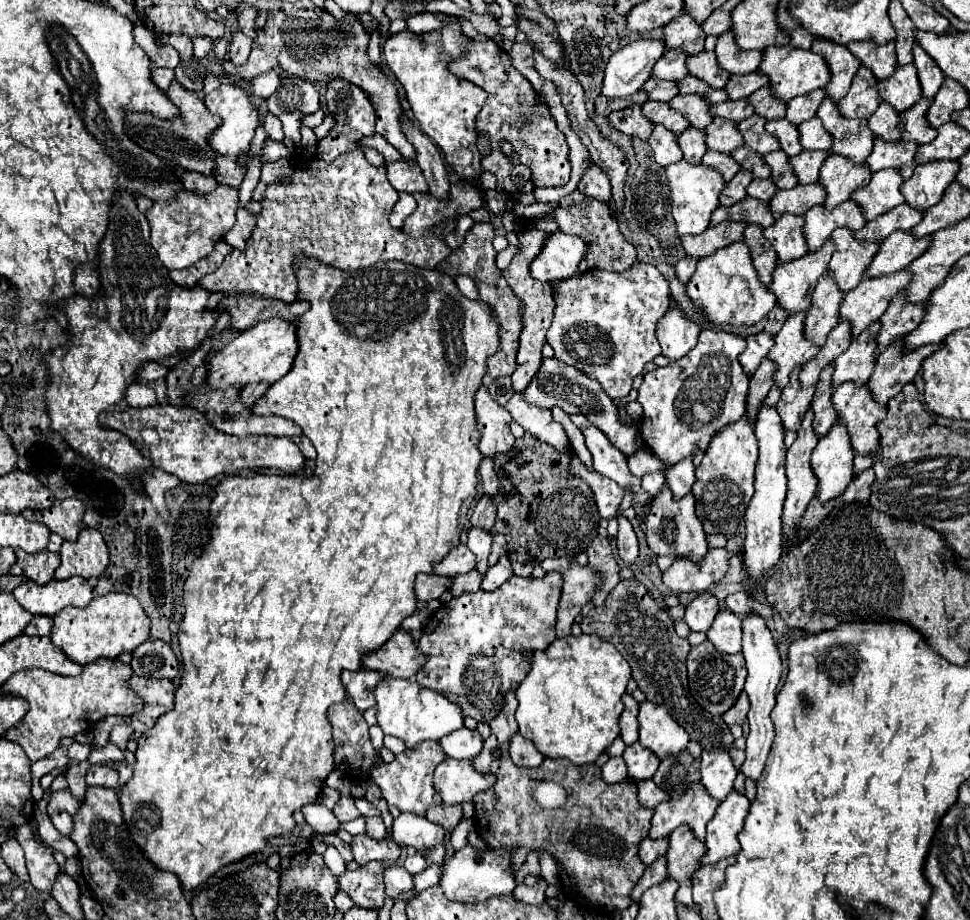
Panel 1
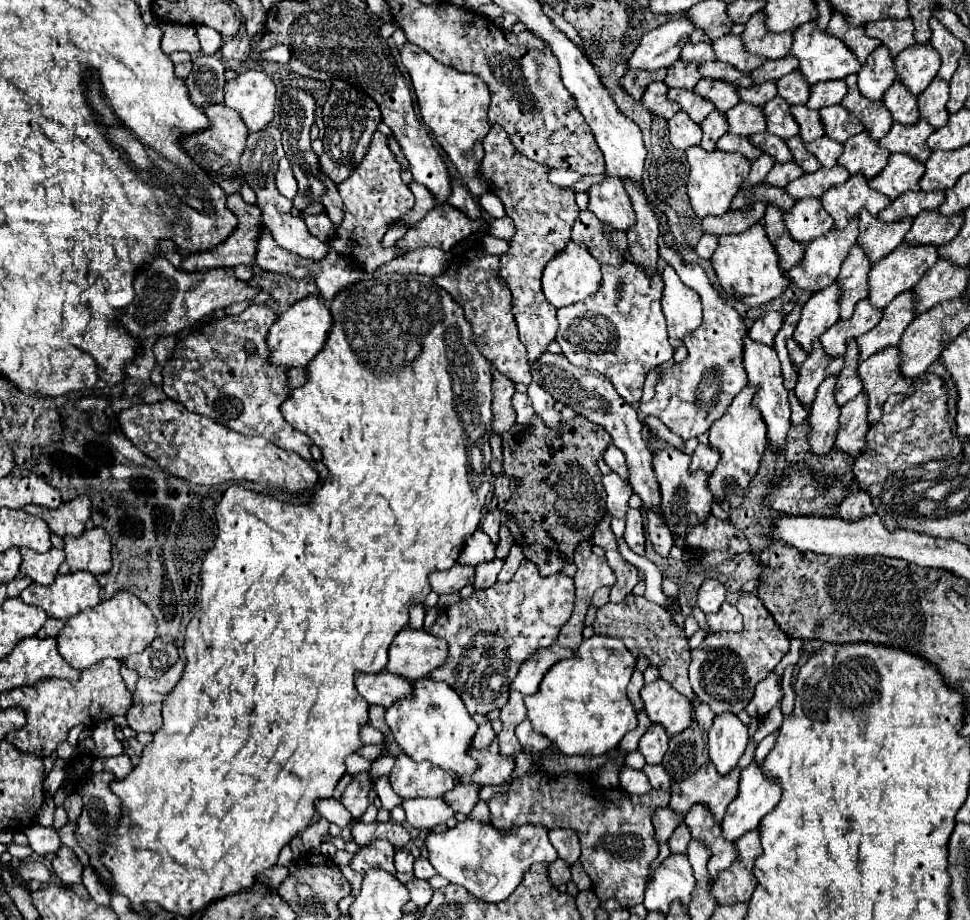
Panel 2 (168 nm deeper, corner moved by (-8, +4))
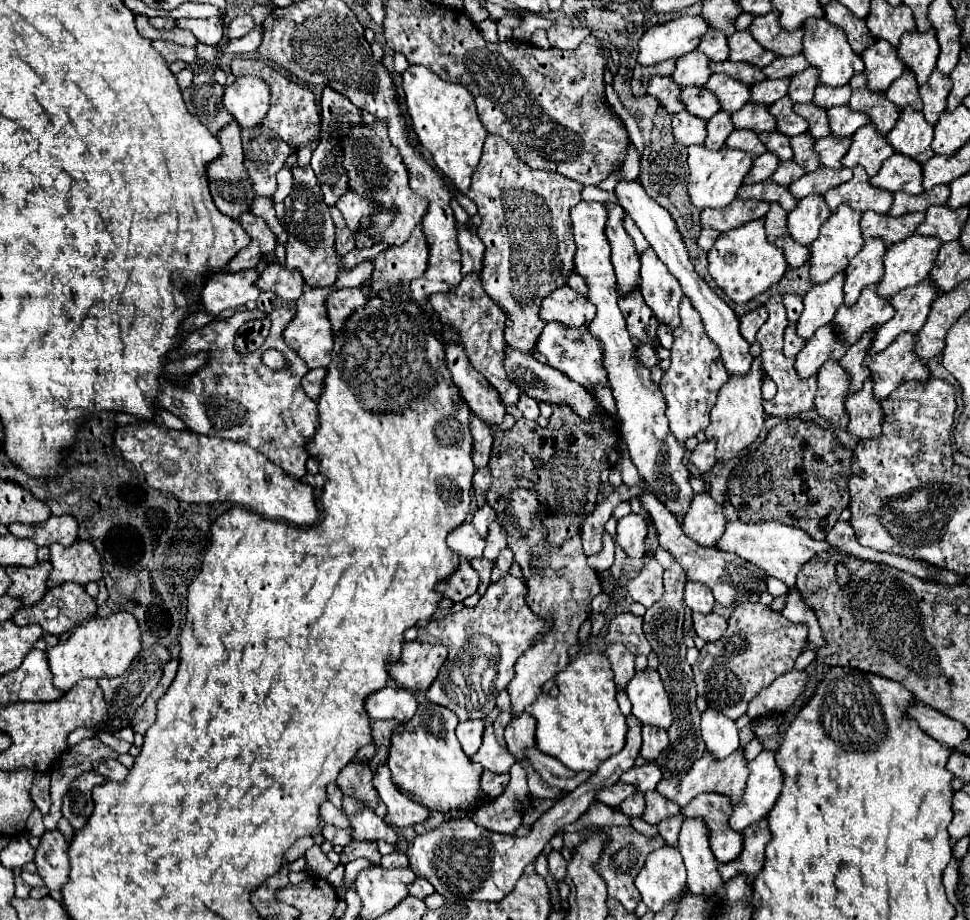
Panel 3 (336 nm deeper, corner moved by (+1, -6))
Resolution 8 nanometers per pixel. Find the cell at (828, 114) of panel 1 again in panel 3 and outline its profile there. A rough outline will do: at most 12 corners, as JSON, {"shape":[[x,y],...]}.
{"shape":[[865,76],[849,82],[849,108],[867,114],[885,136],[899,118],[899,110],[883,94],[865,90]]}

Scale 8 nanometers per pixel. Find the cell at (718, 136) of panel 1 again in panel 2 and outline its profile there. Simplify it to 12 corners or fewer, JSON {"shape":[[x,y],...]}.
{"shape":[[740,102],[726,112],[728,132],[766,130],[762,108]]}

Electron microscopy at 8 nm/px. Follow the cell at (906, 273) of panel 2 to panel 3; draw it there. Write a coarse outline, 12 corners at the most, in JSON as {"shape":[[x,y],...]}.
{"shape":[[913,234],[887,248],[877,294],[923,282],[941,242]]}

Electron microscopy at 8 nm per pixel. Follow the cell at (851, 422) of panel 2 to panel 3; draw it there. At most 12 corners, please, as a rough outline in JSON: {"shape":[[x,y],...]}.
{"shape":[[865,380],[845,402],[847,432],[859,440],[881,434],[881,408]]}

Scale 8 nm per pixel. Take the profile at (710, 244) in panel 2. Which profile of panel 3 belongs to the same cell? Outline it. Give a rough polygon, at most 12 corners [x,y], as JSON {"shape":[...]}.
{"shape":[[701,230],[697,246],[703,252],[713,248],[717,240],[715,230]]}

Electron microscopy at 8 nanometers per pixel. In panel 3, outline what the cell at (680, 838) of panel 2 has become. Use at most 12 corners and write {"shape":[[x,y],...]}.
{"shape":[[681,814],[657,826],[667,846],[677,846]]}

